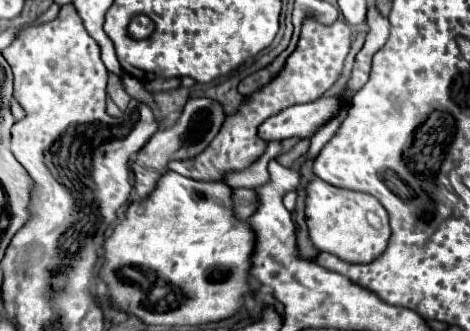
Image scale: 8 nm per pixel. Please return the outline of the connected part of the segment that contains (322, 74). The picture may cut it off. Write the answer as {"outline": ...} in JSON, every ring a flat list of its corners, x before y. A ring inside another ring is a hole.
{"outline":[[306,19,302,25,298,47,288,57,288,61,286,61,284,69,278,73,276,81,272,81,266,89,260,89,258,93,250,95,248,103,236,115,230,115,224,121,218,137,214,137,214,141,198,157,192,157,192,163,170,161,168,167,184,177,210,179,210,181,218,181,228,171,248,167,266,149,266,143,256,137,258,125,262,121,266,121,268,117,280,113,284,107,316,101,338,79,348,51,350,51,350,29,344,23,336,21,334,25,326,27,326,25,318,25,314,19]]}

